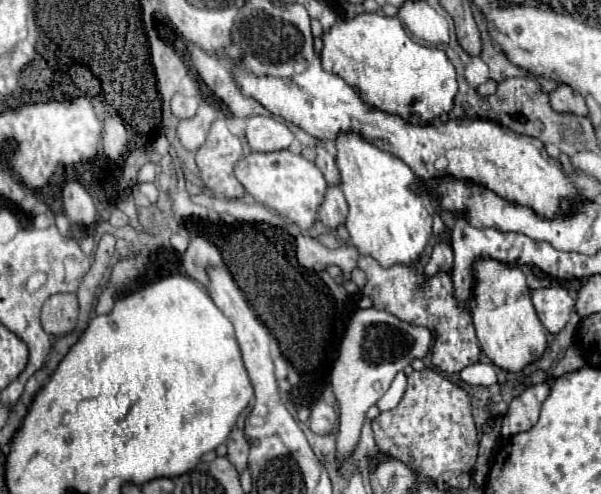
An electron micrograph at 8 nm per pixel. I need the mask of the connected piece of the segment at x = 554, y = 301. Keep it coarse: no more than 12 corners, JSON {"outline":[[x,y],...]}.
{"outline":[[563,287],[533,291],[535,311],[551,335],[569,321],[575,301]]}

